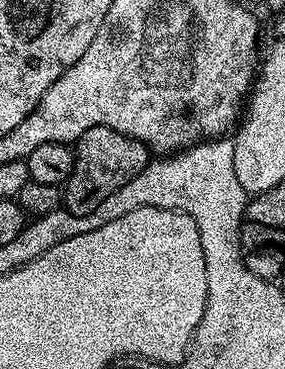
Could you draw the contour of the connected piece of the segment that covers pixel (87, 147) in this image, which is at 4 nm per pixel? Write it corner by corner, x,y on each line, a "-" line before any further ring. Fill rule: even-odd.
89,127
73,145
75,162
67,184
61,193
62,204
73,215
91,213
101,203
105,203
129,179
141,175
149,160
149,150
145,143
133,139
129,135
121,135
121,131
113,131
109,127

